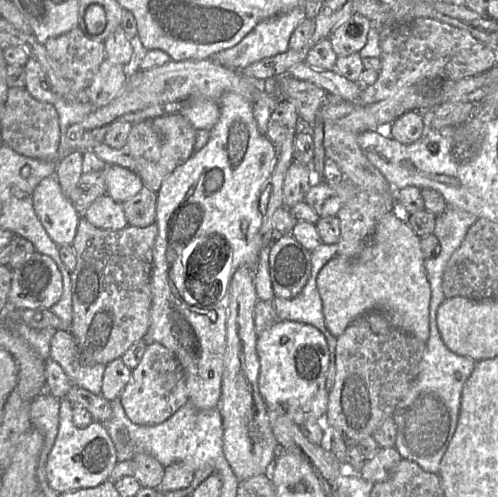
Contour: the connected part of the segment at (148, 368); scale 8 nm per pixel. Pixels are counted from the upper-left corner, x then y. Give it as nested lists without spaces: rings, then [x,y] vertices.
[[[149,343],[140,363],[131,370],[130,380],[121,392],[119,400],[127,417],[133,423],[142,426],[160,424],[183,407],[189,401],[185,374],[174,354],[160,343]]]

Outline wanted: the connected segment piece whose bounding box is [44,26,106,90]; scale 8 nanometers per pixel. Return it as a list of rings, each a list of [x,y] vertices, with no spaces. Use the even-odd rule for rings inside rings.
[[[79,26],[67,33],[49,38],[45,48],[57,65],[61,75],[76,85],[76,90],[86,89],[106,58],[104,42],[92,39]]]

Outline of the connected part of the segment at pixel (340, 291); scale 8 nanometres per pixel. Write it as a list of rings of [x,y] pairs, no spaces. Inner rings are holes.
[[[396,208],[385,213],[378,221],[369,243],[360,254],[353,258],[346,258],[337,254],[319,272],[317,288],[322,300],[327,329],[337,338],[356,318],[368,312],[382,311],[396,327],[426,343],[430,335],[429,304],[431,290],[424,261],[421,238],[411,228],[400,210]]]

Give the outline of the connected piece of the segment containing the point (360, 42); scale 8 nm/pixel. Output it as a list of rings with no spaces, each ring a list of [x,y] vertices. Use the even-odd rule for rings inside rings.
[[[354,14],[338,27],[329,37],[332,48],[338,57],[358,53],[367,43],[367,36],[373,23],[366,17]]]

